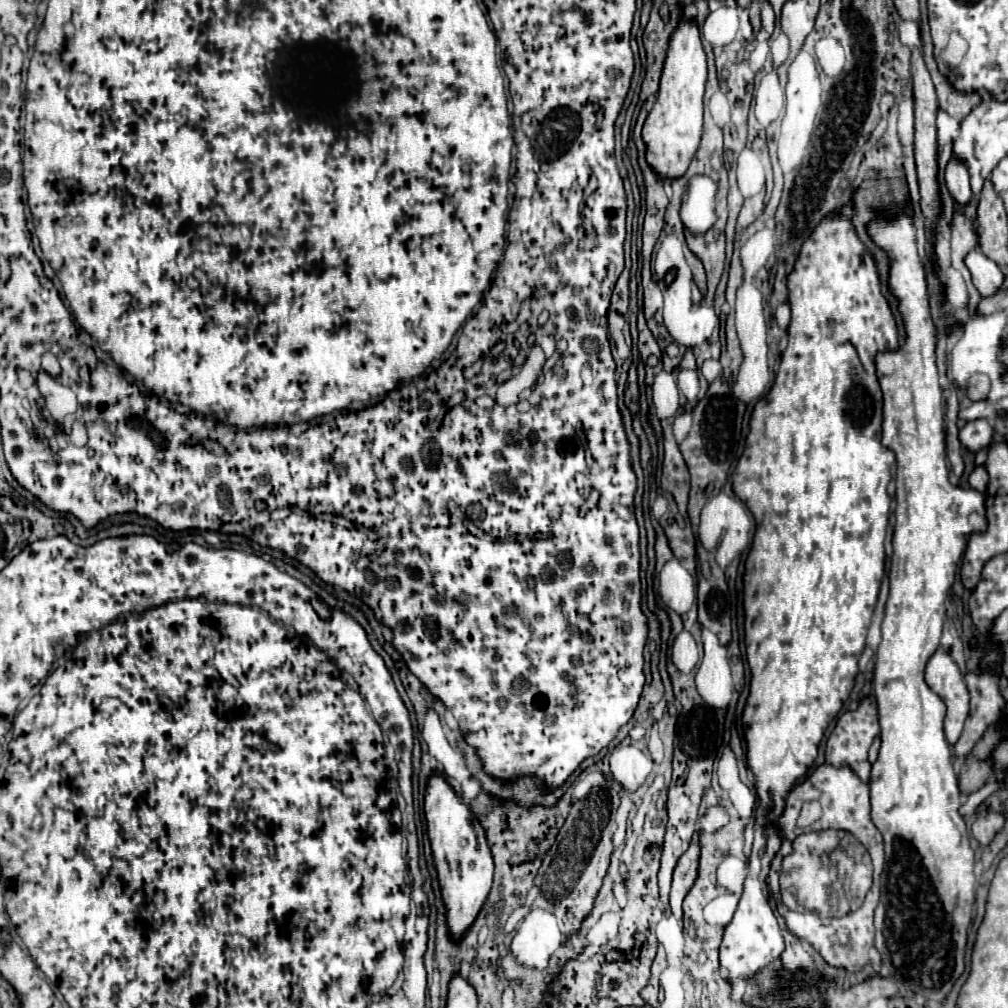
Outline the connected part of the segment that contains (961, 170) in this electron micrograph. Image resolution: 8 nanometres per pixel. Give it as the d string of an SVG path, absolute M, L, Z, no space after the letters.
M951 155L951 161L947 163L945 183L947 183L947 189L951 191L951 195L953 195L955 201L967 203L967 201L971 199L971 187L969 187L967 165L965 165L965 161L959 159L957 155Z

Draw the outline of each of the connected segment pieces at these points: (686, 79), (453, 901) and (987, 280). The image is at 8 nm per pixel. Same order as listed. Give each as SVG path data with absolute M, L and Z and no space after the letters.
M679 19L677 29L669 39L667 59L663 65L661 87L657 101L645 121L643 139L647 143L647 159L653 171L663 177L677 179L681 177L701 141L703 131L703 93L707 83L707 55L701 45L699 27L693 19Z
M431 773L425 793L425 817L429 827L431 849L439 873L443 901L447 905L447 923L457 937L483 907L493 881L493 857L487 843L487 833L479 819L471 817L471 807L463 803L461 795L447 783L445 775Z
M973 249L967 259L965 259L965 265L969 267L971 271L971 277L973 277L973 283L975 287L979 289L979 293L983 297L991 297L995 295L1003 281L1005 281L1005 275L1003 271L999 269L997 263L993 263L987 255L983 255L979 249Z

